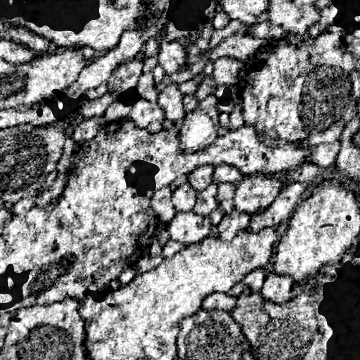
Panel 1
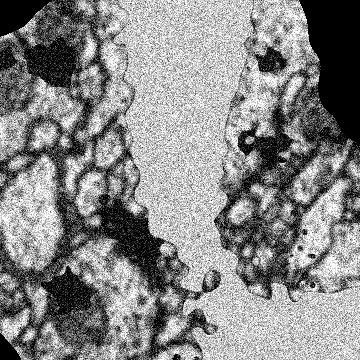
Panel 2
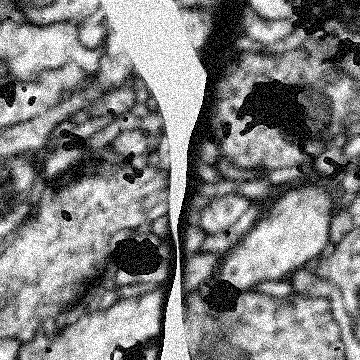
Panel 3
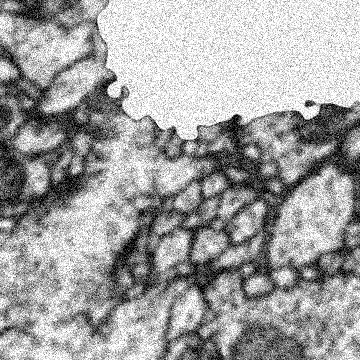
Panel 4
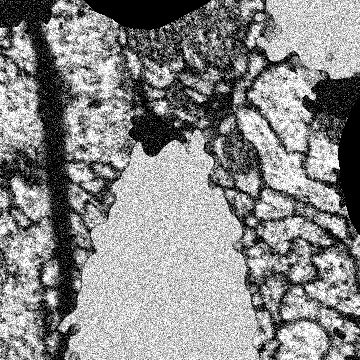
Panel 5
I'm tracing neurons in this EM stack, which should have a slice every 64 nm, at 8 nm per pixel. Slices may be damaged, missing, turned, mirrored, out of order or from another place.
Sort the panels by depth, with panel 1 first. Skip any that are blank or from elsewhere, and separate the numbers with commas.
1, 3, 2, 4, 5

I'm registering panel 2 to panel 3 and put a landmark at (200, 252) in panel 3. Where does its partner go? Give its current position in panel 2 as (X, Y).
(88, 153)

